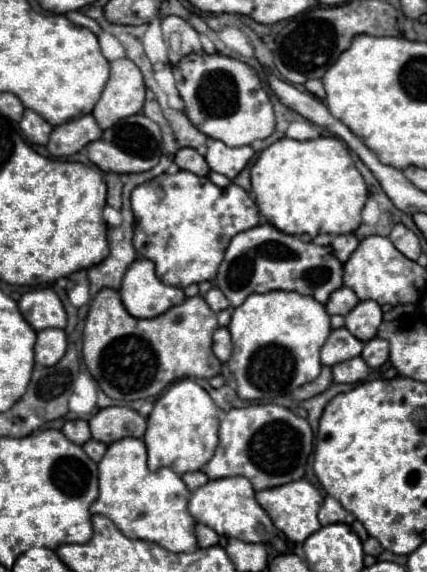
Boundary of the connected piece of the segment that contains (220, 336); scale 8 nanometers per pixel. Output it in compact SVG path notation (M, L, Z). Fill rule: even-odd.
M220 327L216 333L214 333L214 355L226 363L230 359L230 353L232 353L232 341L230 341L230 331L226 327Z

